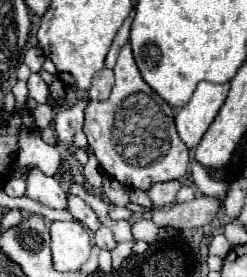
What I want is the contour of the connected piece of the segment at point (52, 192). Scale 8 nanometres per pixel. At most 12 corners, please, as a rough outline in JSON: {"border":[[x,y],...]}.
{"border":[[37,167],[27,171],[25,197],[67,207],[67,191]]}

